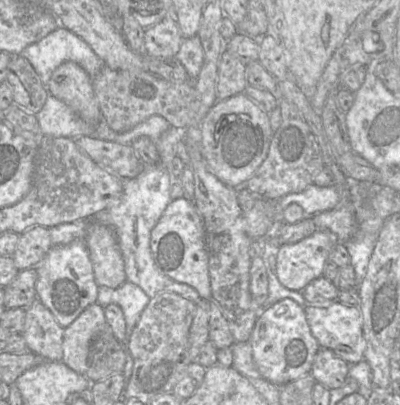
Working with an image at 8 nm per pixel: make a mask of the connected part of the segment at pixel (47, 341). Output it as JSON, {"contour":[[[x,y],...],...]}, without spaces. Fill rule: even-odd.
{"contour":[[[39,299],[25,308],[25,321],[22,336],[28,351],[46,361],[59,362],[63,357],[64,328]]]}

